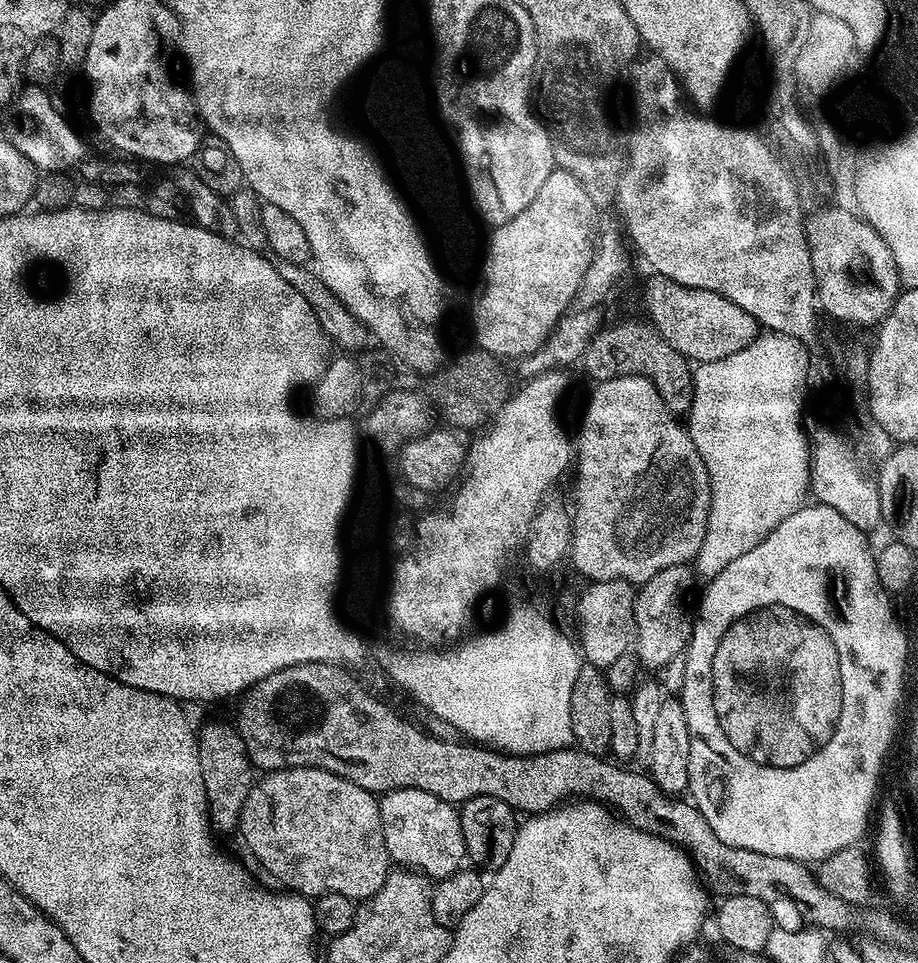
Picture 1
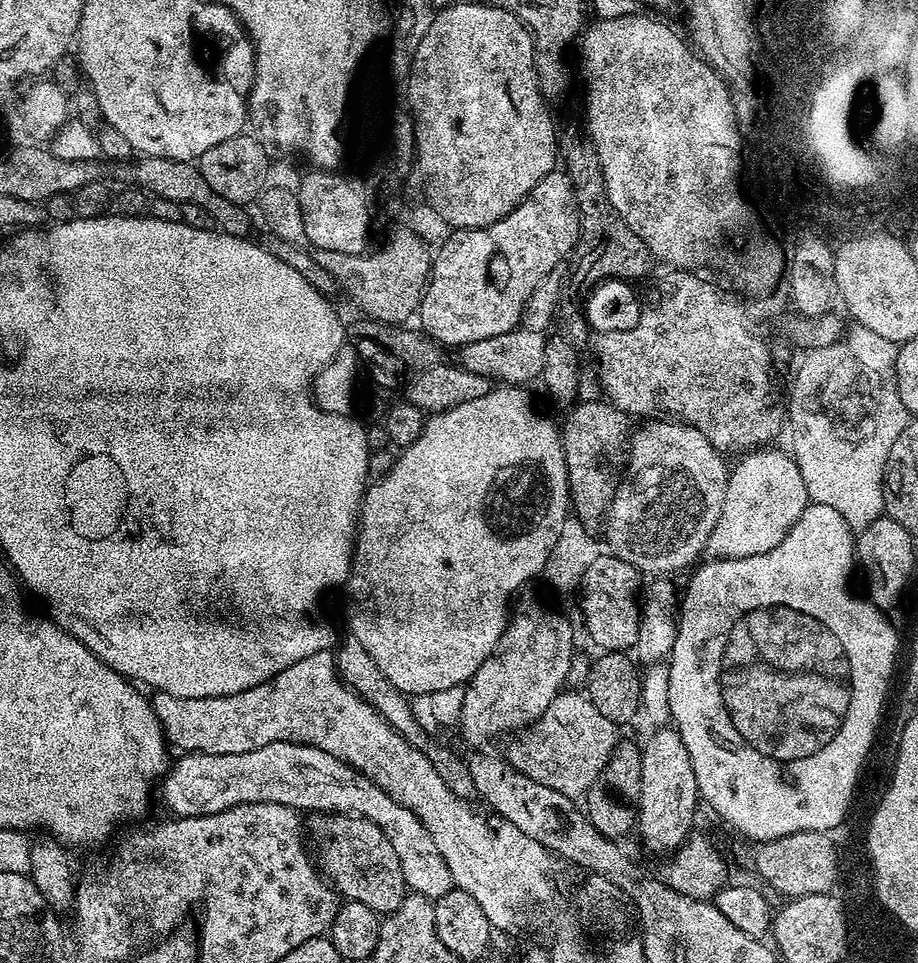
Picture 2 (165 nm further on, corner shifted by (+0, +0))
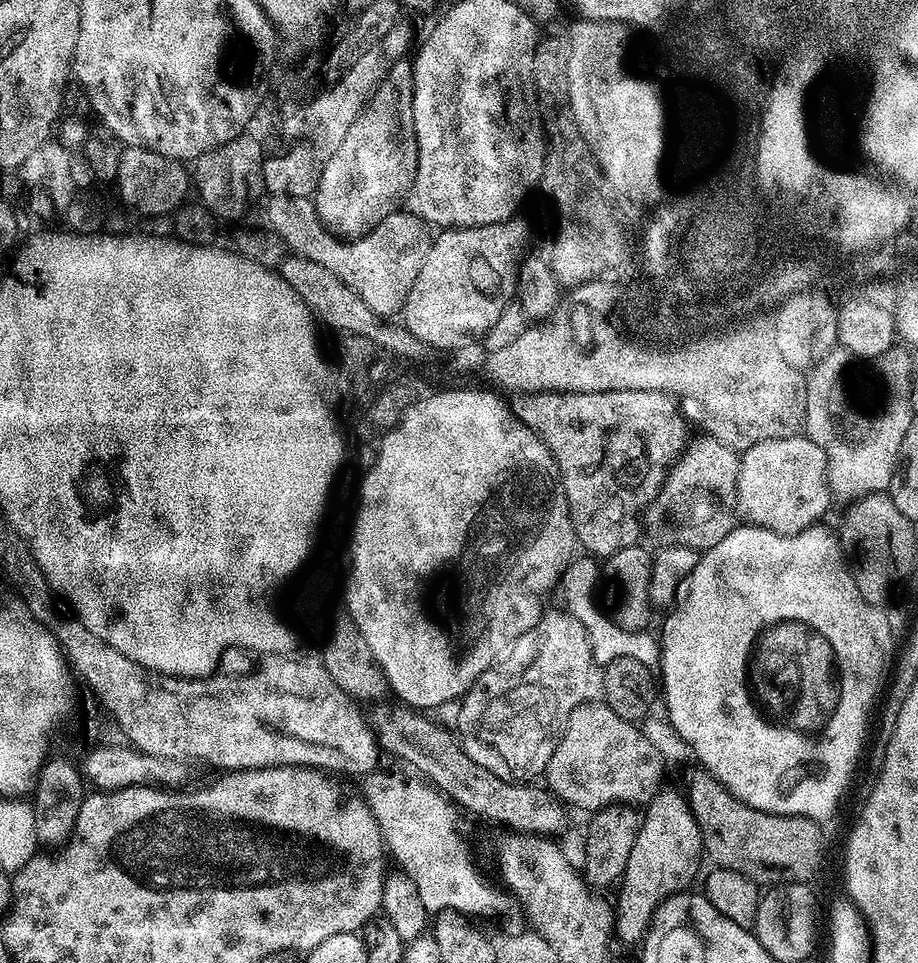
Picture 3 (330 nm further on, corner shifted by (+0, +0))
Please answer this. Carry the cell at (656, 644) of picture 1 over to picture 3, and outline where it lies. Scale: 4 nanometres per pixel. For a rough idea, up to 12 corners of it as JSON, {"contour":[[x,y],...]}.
{"contour":[[807,435],[740,456],[749,525],[793,536],[834,501],[828,459]]}

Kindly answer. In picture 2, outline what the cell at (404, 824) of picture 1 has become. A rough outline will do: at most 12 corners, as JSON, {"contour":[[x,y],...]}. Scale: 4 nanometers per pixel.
{"contour":[[270,742],[189,752],[162,777],[173,817],[274,802],[364,816],[412,892],[452,875],[423,822],[336,756]]}

